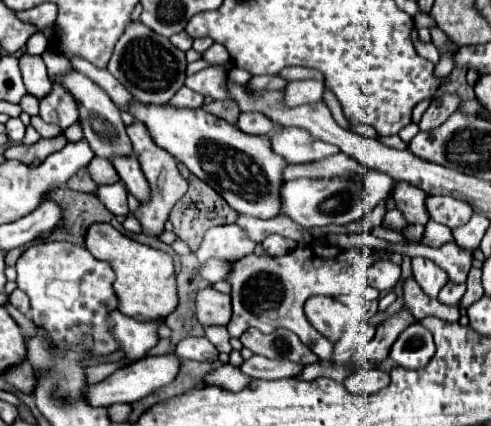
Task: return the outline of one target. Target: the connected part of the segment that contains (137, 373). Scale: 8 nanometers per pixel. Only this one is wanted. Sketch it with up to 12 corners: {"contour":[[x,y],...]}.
{"contour":[[176,354],[146,356],[90,386],[90,404],[136,402],[180,372]]}

